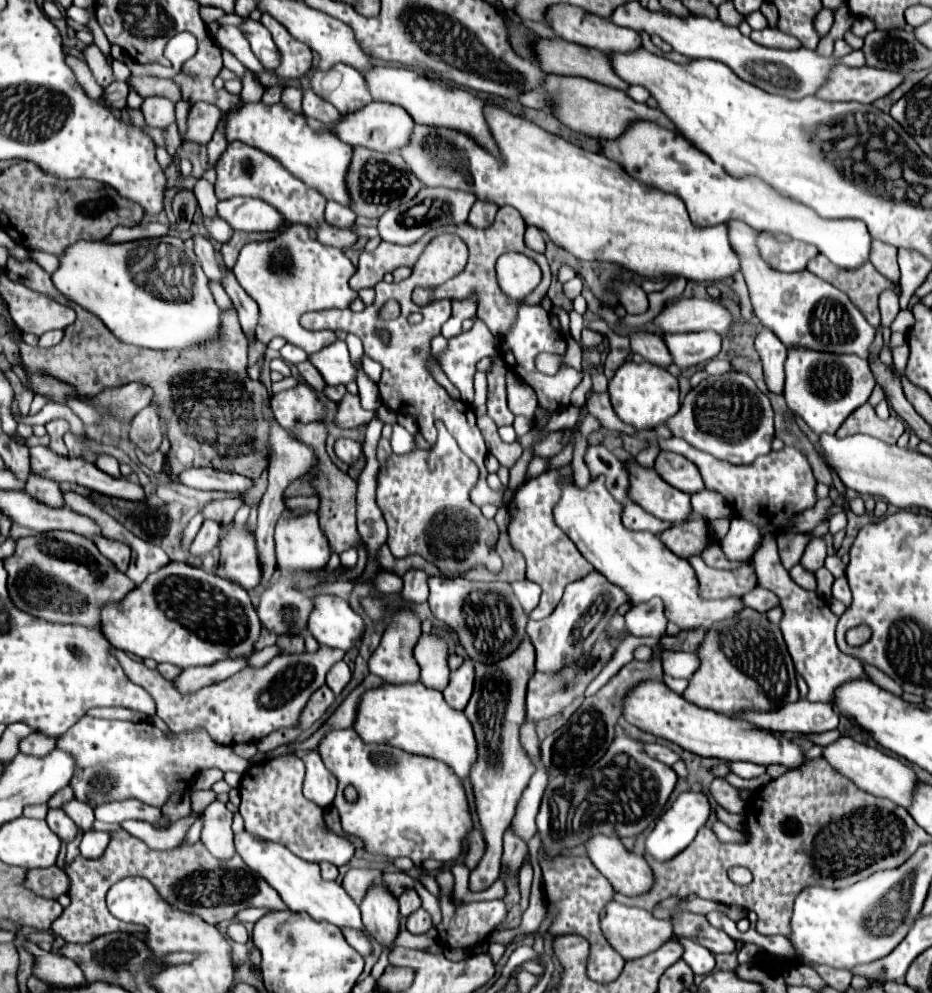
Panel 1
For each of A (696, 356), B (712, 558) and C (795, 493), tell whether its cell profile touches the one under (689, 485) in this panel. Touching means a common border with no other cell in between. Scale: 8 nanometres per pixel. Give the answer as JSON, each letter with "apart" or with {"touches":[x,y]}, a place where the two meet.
{"A":"apart","B":"apart","C":{"touches":[689,461]}}

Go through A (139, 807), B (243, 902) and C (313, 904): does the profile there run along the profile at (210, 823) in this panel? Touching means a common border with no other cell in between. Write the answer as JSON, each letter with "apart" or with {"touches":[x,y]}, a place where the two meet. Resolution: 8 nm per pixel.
{"A":"apart","B":{"touches":[212,855]},"C":{"touches":[234,844]}}

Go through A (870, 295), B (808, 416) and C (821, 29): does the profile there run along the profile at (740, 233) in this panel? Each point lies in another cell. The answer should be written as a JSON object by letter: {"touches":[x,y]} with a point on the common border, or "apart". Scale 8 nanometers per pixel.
{"A":{"touches":[843,293]},"B":{"touches":[827,351]},"C":"apart"}

